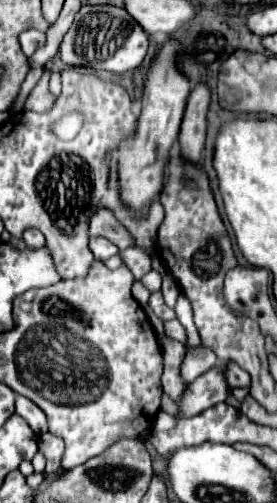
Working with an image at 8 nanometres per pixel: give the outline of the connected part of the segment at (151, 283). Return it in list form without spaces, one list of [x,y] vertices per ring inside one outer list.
[[[150,270],[150,272],[142,278],[142,284],[144,284],[150,292],[156,292],[156,290],[160,288],[160,284],[162,284],[162,278],[160,278],[160,274],[156,274],[156,270]]]

